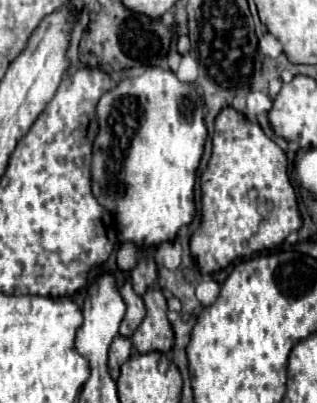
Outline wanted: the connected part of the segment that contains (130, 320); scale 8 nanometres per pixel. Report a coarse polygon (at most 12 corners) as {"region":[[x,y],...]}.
{"region":[[127,281],[119,293],[127,305],[119,333],[131,337],[145,315],[143,299]]}

